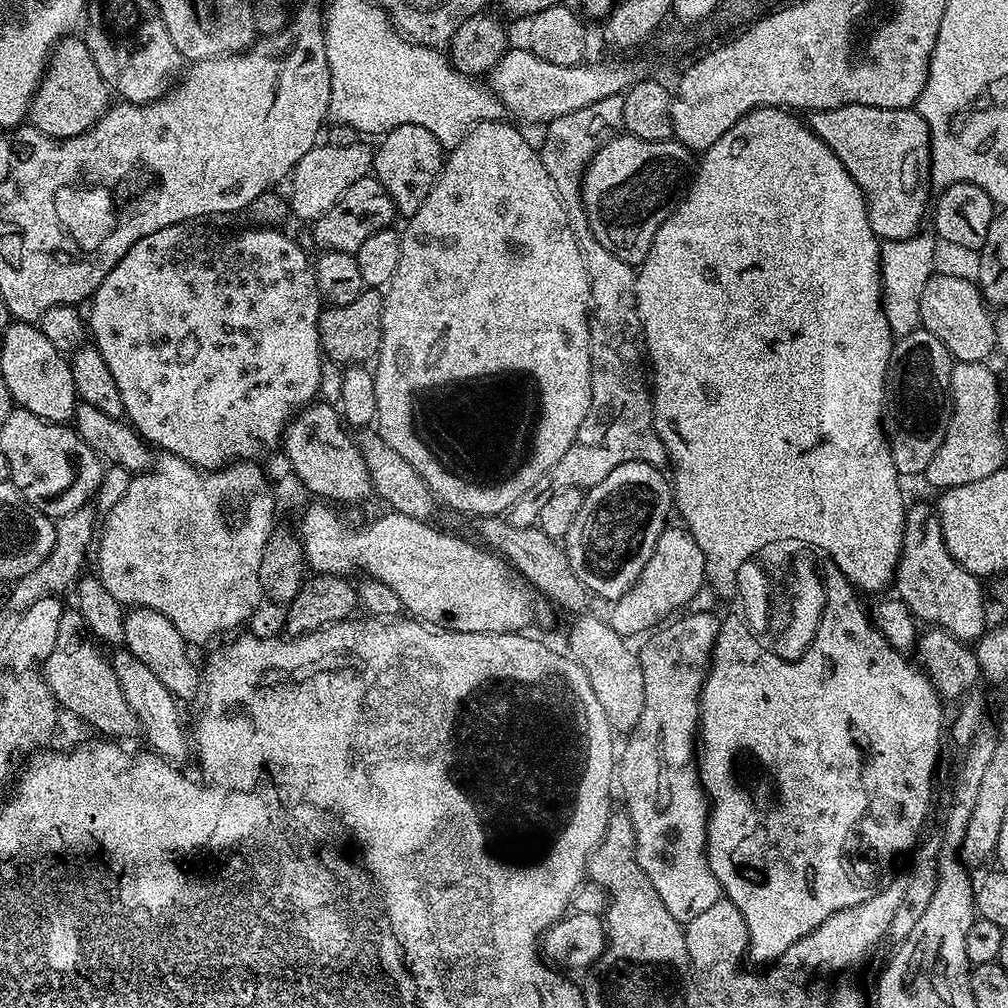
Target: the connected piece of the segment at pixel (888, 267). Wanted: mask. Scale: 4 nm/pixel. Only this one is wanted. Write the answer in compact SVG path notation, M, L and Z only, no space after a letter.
M917 234L908 240L886 240L880 246L880 282L882 285L882 303L886 320L890 326L893 337L899 338L910 334L914 329L921 327L920 323L920 299L926 282L934 274L932 263L936 260L937 241L931 235Z

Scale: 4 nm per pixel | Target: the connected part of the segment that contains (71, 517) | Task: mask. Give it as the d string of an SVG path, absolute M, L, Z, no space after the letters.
M84 505L78 510L68 515L59 517L55 521L55 545L51 548L48 556L44 557L42 565L35 568L29 576L21 576L11 587L8 595L6 610L18 615L24 615L30 609L33 602L48 598L50 596L63 595L71 585L79 579L82 566L94 544L96 531L98 528L98 518L96 520L95 509L89 505Z

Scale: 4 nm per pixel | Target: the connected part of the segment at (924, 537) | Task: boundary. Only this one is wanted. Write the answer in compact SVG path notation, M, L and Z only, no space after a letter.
M916 504L907 509L904 518L904 541L900 551L900 561L896 567L896 579L894 581L895 595L905 603L917 621L928 626L945 628L954 638L965 642L976 642L986 631L984 624L984 596L986 600L986 588L982 585L981 577L970 574L946 550L946 542L942 538L942 526L935 507L929 504Z

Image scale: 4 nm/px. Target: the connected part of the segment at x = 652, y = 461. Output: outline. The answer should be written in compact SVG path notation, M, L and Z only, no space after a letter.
M623 95L611 96L582 110L574 110L574 114L562 114L562 118L554 118L546 125L543 129L544 141L538 144L542 166L546 166L546 174L550 174L550 182L554 182L554 190L566 210L568 225L578 242L590 282L592 302L588 317L588 345L592 363L592 405L570 450L566 450L558 463L542 474L542 478L538 478L538 482L534 482L534 486L518 498L518 502L509 506L506 519L511 526L535 525L542 506L546 506L552 492L563 488L590 489L602 482L614 466L635 460L658 469L668 464L666 450L652 428L652 388L646 371L646 348L641 343L640 315L636 309L636 272L633 265L610 254L610 250L594 238L582 202L584 172L598 149L623 129L623 105Z

